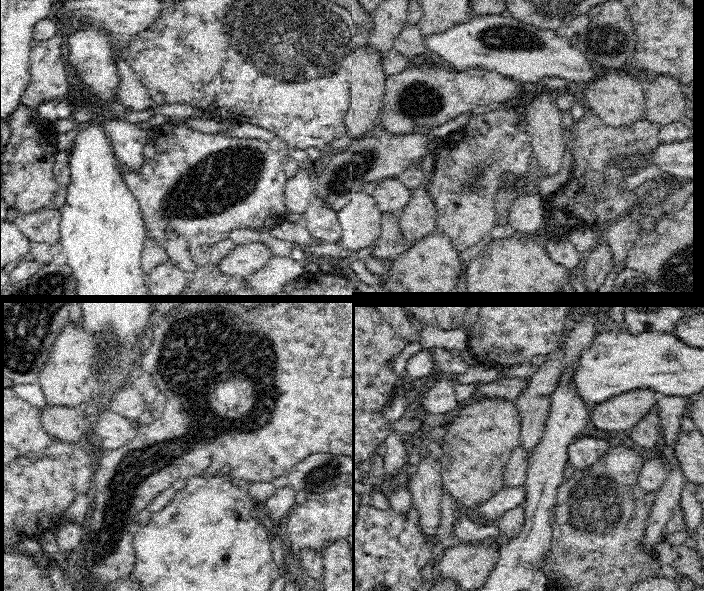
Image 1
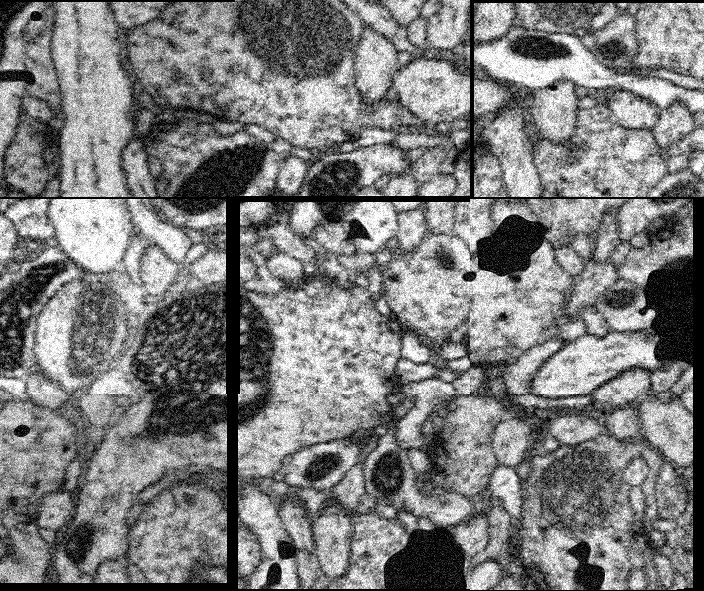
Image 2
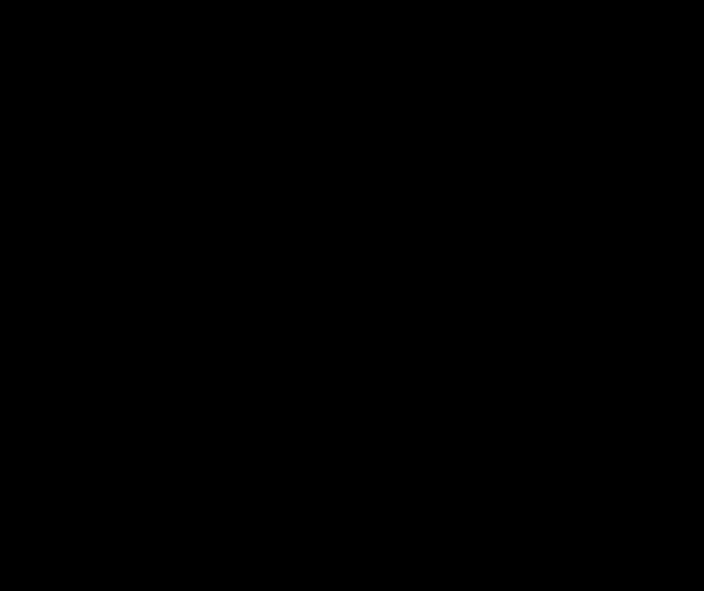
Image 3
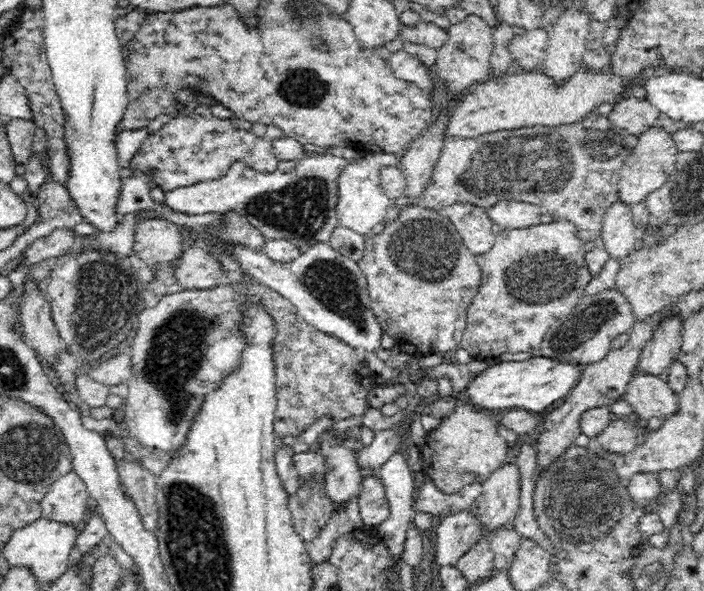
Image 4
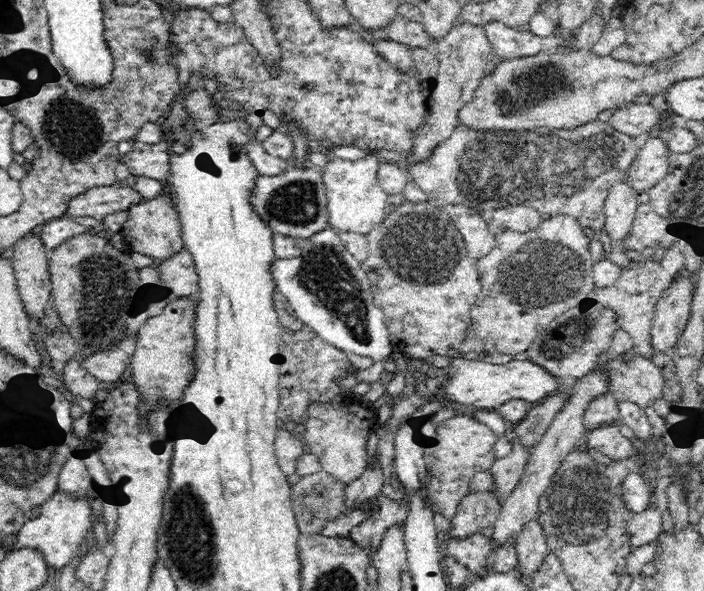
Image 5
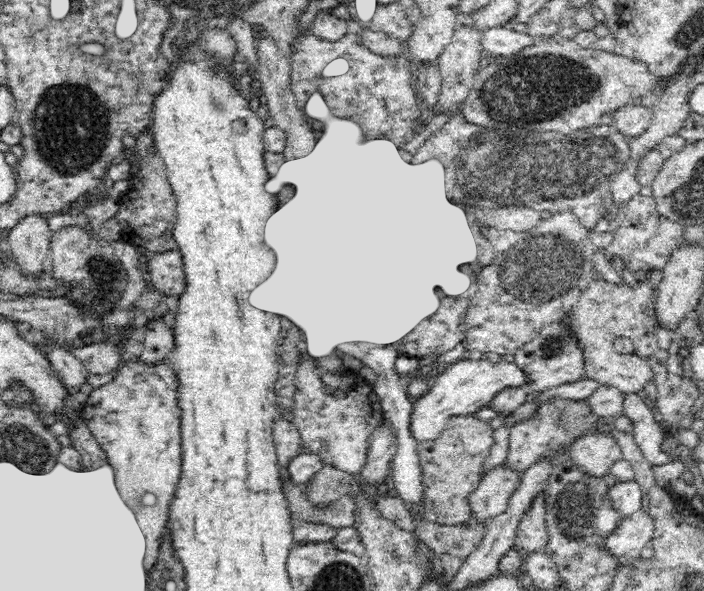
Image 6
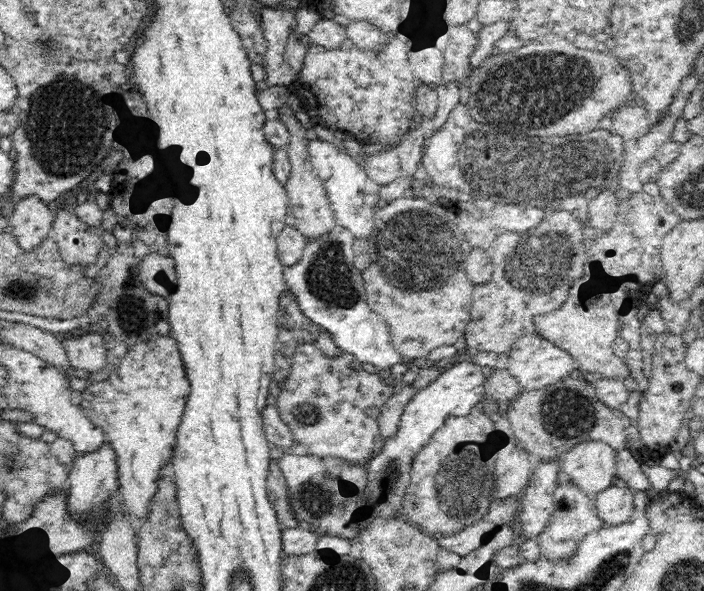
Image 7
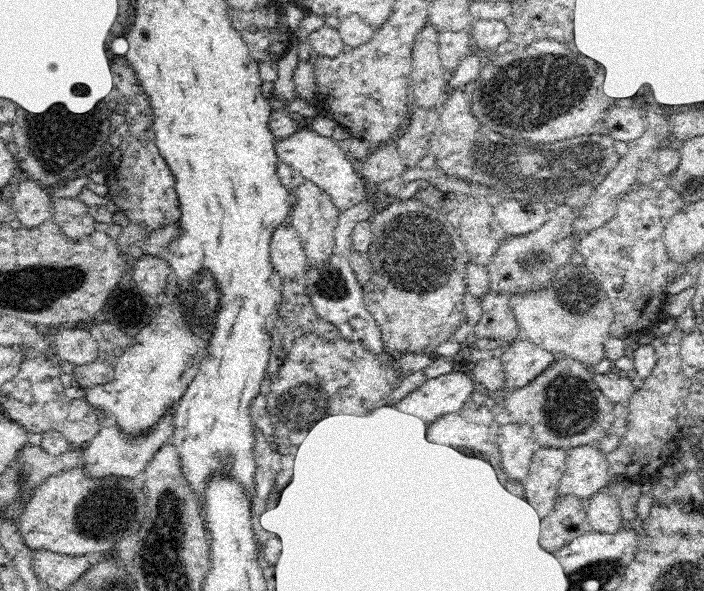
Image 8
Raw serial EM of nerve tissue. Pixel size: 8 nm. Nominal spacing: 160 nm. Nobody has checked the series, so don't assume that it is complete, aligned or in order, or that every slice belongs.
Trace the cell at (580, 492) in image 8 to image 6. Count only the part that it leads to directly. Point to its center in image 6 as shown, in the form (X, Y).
(594, 455)

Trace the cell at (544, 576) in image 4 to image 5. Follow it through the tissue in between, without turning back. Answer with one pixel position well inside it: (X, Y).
(532, 544)

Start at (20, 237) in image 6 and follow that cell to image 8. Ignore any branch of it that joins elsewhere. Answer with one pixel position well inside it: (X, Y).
(33, 205)

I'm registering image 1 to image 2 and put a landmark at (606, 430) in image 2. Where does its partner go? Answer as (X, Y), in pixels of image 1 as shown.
(620, 443)

